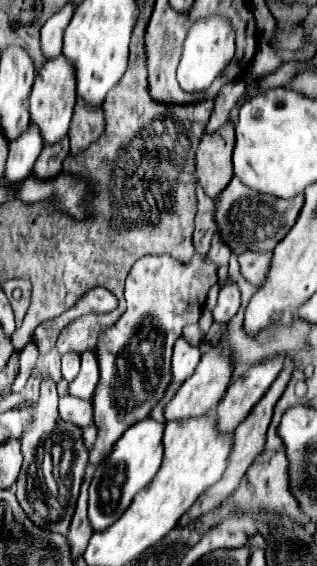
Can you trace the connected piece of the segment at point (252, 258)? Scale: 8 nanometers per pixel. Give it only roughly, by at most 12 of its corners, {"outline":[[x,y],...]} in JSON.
{"outline":[[270,253],[238,257],[242,277],[258,287],[270,267]]}

